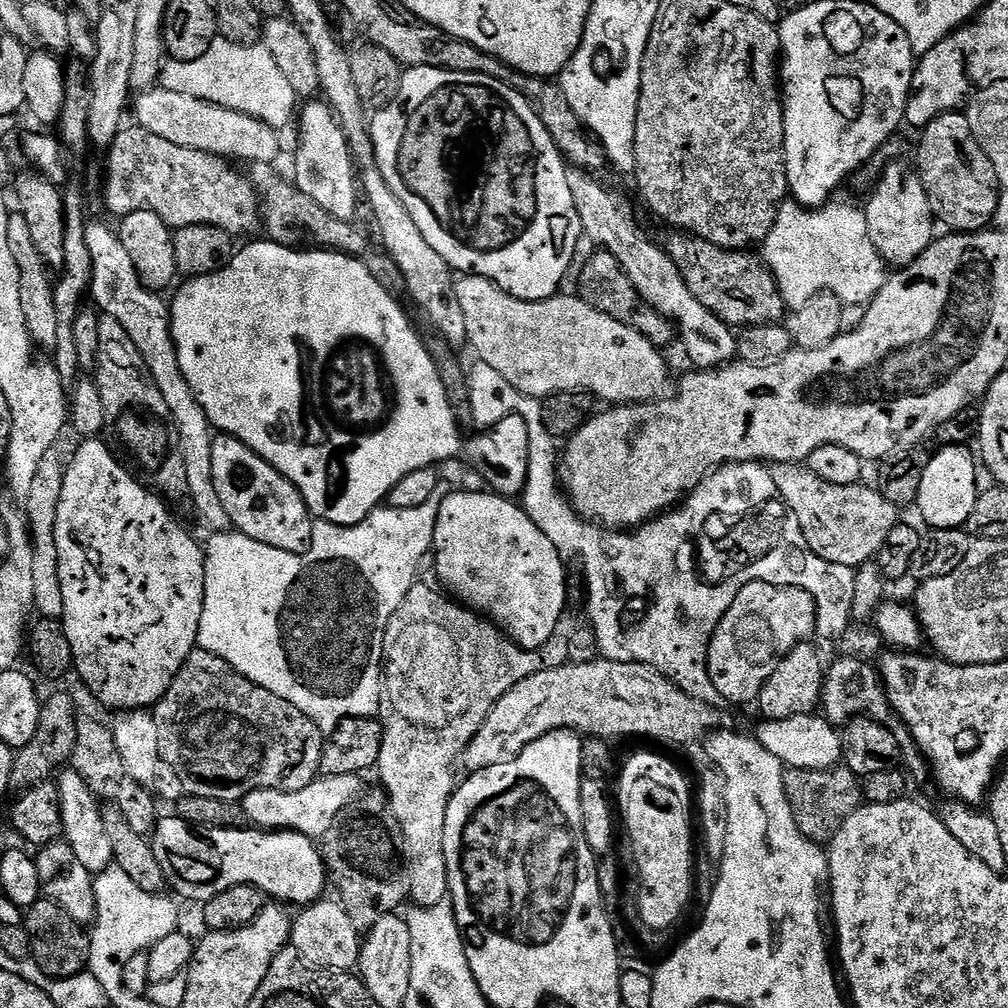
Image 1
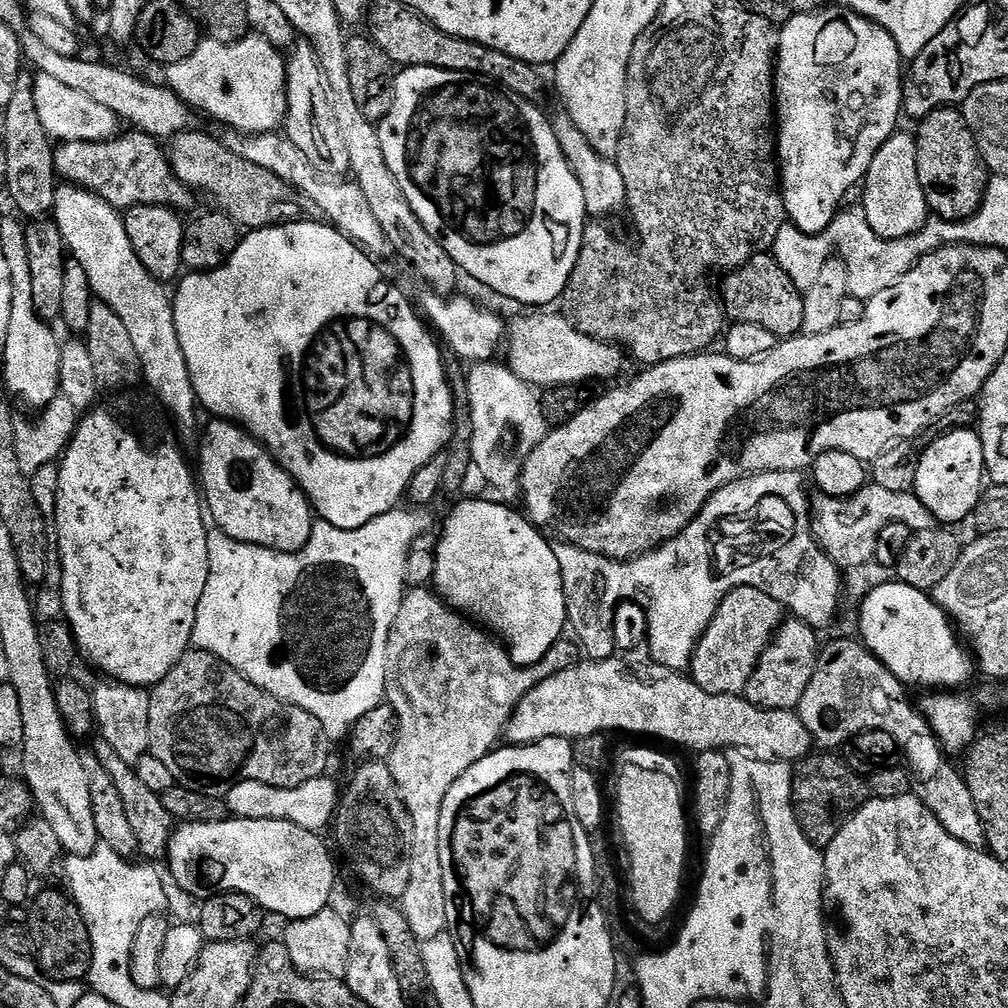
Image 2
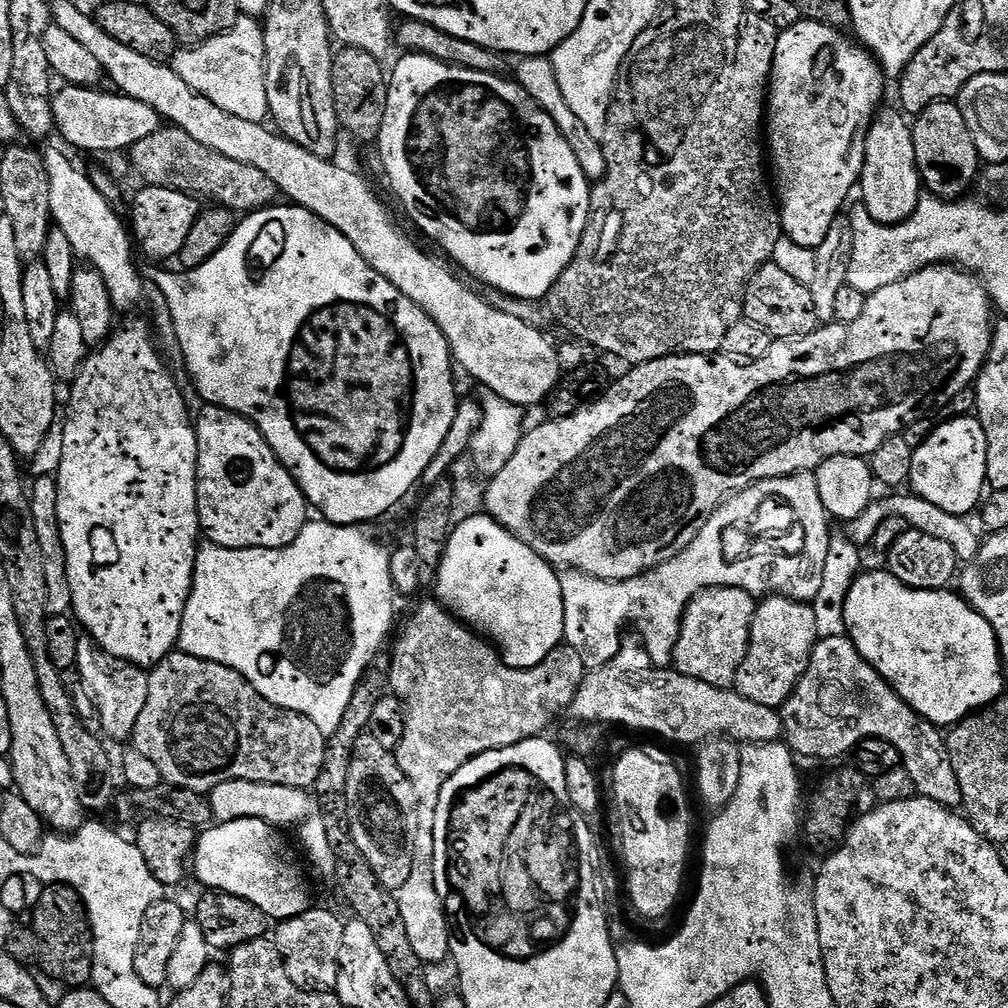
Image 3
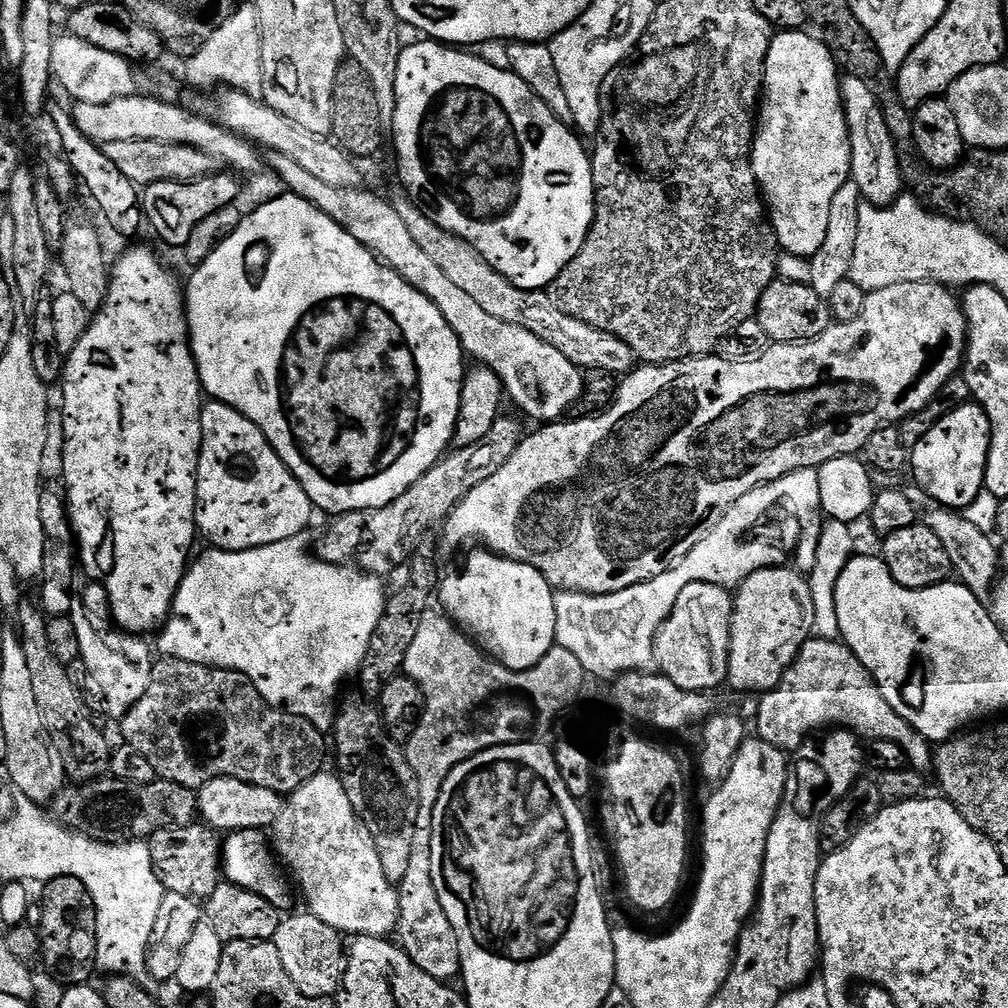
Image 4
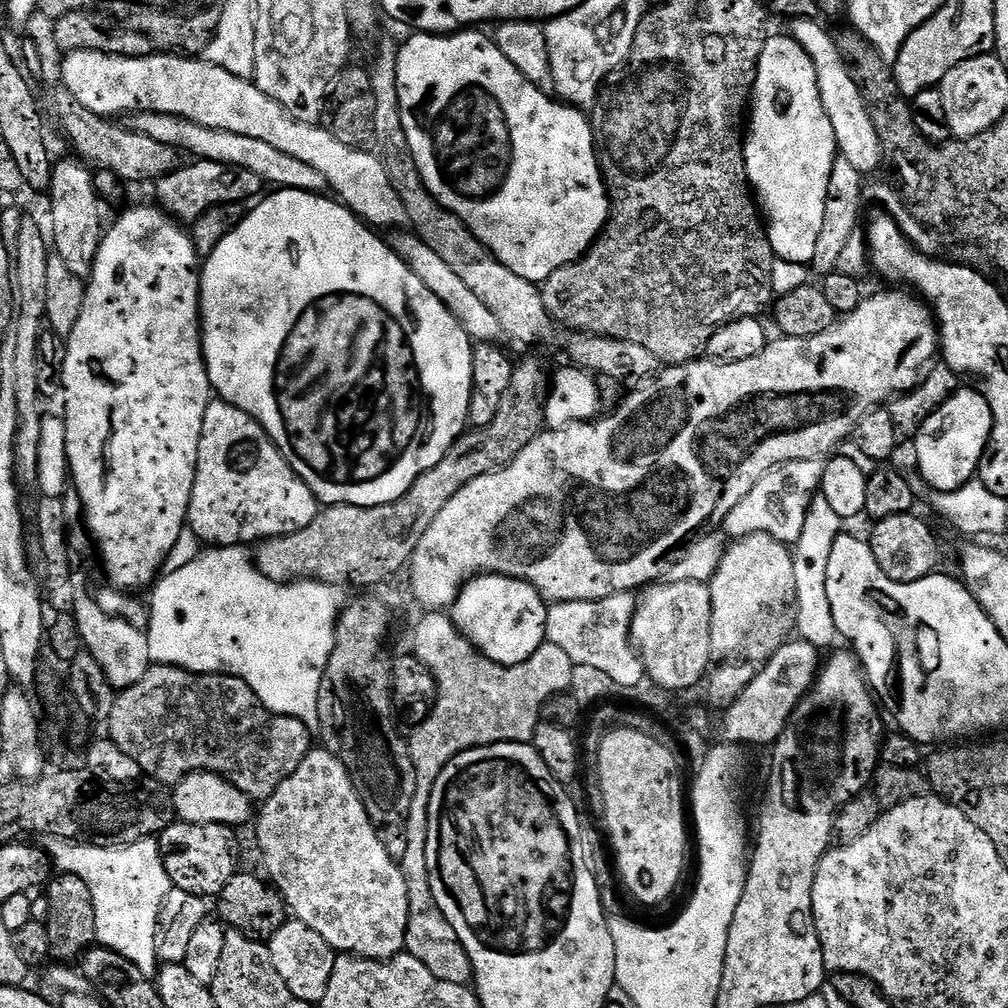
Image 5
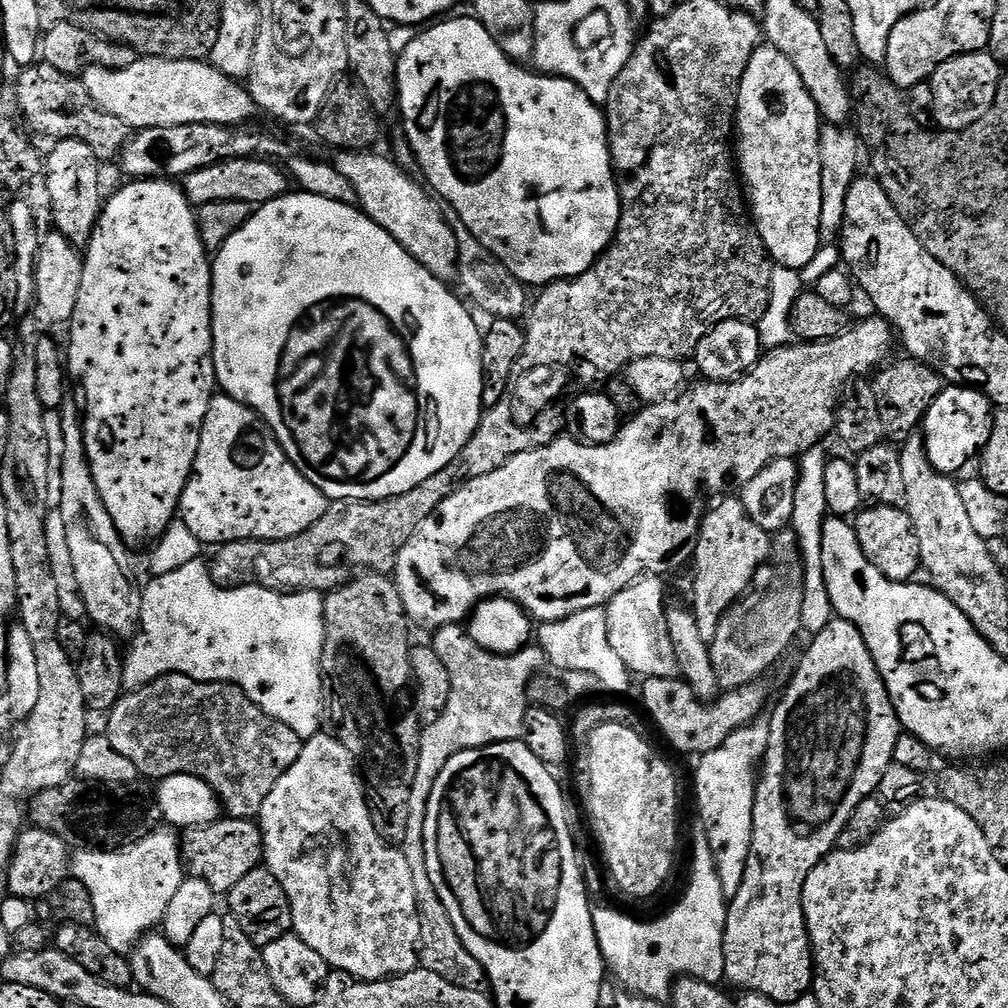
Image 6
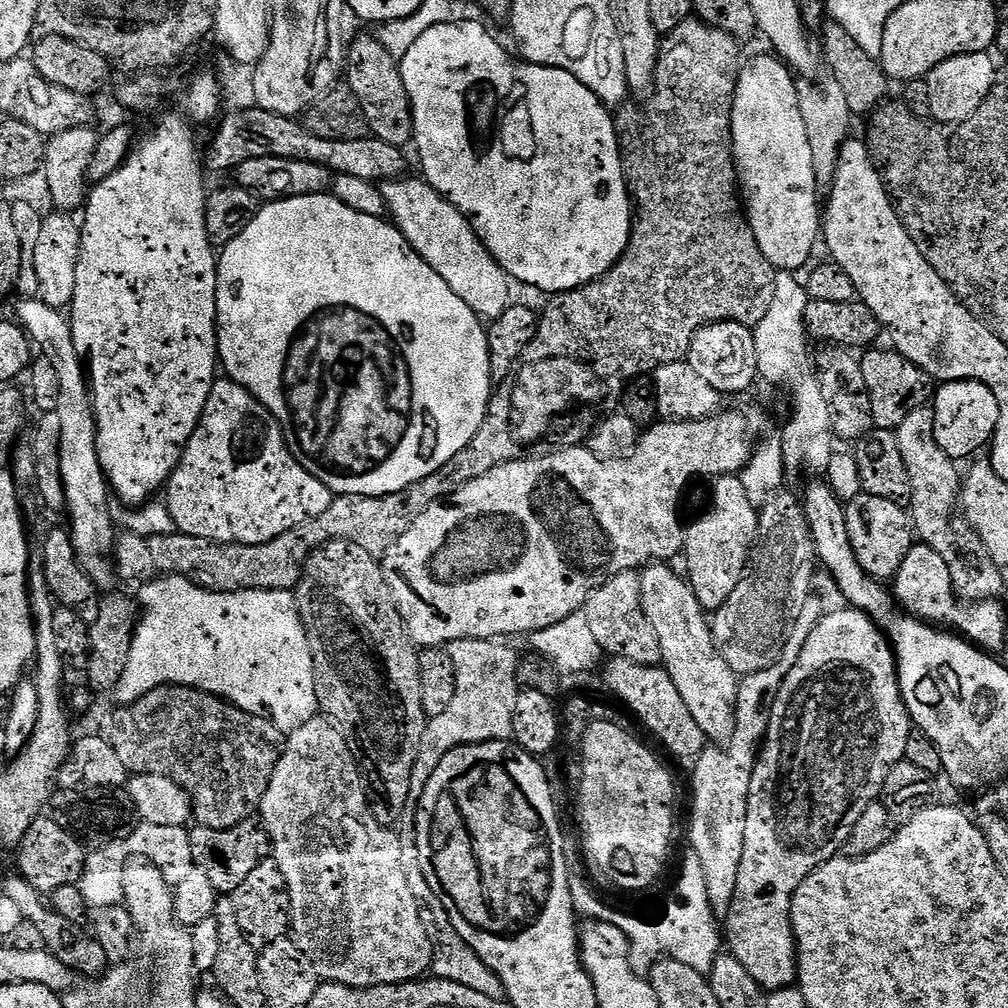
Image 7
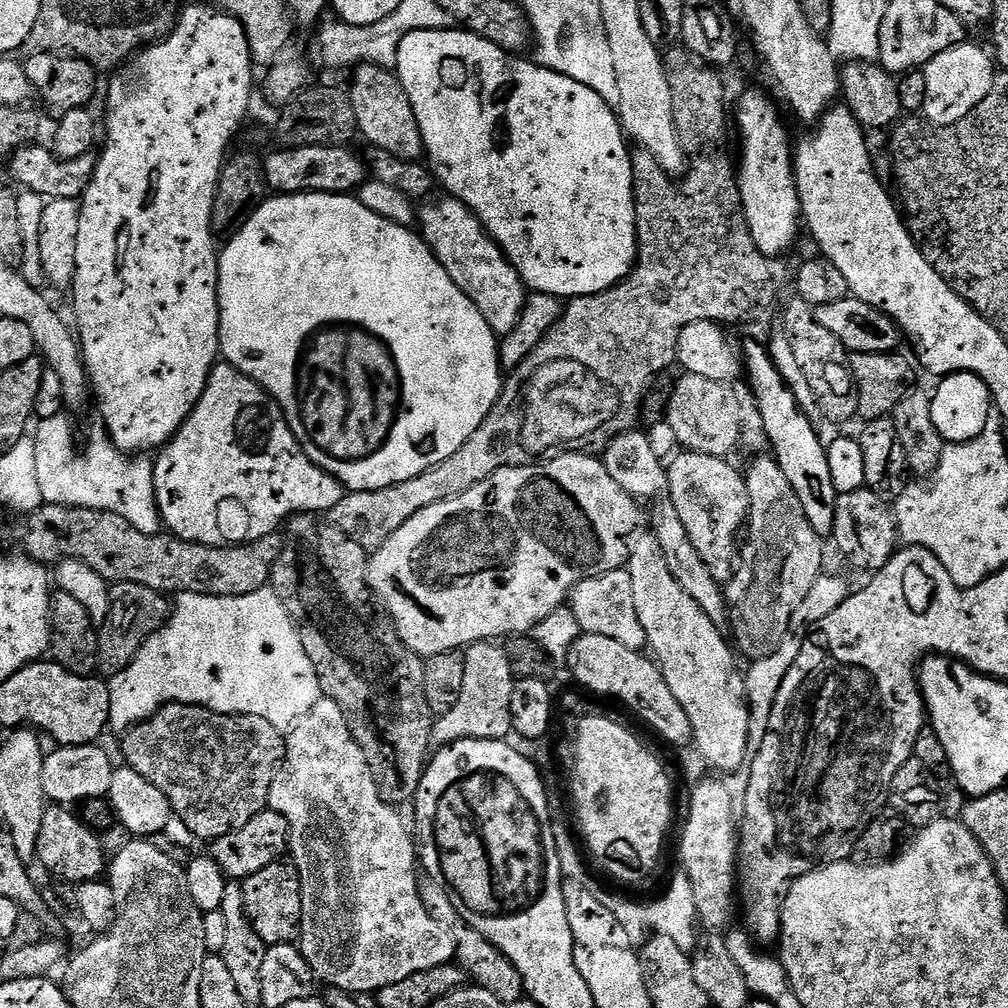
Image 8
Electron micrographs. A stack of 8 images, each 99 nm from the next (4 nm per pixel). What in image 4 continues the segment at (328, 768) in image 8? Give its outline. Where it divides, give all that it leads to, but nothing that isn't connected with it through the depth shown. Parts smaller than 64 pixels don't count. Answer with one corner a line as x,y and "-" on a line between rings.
328,771
317,772
284,800
282,810
270,829
275,855
282,861
291,879
300,883
300,892
308,903
307,911
326,922
326,926
348,938
391,937
400,923
400,893
397,885
386,878
382,870
382,860
378,858
378,850
356,816
354,806
344,789
343,779
337,773
335,776

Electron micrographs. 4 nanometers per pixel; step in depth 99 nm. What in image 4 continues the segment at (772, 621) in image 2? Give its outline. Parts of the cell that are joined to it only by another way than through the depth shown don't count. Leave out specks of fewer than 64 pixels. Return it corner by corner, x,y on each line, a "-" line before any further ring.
694,582
678,594
678,602
674,602
674,610
662,622
656,635
656,663
663,676
674,686
687,692
711,693
711,688
723,685
728,679
728,655
730,654
730,626
732,625
733,593
721,584

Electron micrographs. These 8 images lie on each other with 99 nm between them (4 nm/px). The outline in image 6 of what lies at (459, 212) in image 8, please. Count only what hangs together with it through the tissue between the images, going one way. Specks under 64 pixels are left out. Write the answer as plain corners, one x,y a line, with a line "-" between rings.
340,150
334,157
336,168
350,182
350,186
354,186
356,204
360,211
378,222
378,226
382,226
382,230
386,230
386,234
390,234
390,238
401,244
415,260
422,262
430,274
439,280
451,281
451,276
453,279
458,272
456,239
452,236
451,223
447,219
444,221
440,213
441,205
423,187
420,189
412,181
413,177
396,165
395,159
387,155
375,156
374,153
372,150

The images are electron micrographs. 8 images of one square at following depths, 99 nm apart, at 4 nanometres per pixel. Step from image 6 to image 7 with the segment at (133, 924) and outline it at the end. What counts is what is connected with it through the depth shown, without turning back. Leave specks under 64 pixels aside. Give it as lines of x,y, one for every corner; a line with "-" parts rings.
142,822
135,825
124,837
113,837
105,845
93,849
84,867
83,878
78,887
83,894
85,903
99,910
109,906
121,905
124,897
124,869
131,859
138,854
141,859
162,870
169,884
175,886
186,877
187,872
195,867
193,847
190,844
190,830
187,827
159,826
154,823

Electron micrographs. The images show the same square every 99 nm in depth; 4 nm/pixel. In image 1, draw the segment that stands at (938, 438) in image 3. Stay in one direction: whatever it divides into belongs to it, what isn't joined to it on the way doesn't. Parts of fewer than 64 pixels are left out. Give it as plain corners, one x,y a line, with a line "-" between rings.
962,444
939,449
929,455
926,470
922,470
922,486
918,486
915,503
929,529
964,528
967,525
978,495
976,464
978,468
973,449

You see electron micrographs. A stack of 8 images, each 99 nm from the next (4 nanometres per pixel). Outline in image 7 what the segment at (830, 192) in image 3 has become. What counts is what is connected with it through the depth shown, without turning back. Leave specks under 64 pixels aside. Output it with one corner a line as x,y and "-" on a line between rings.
769,54
769,56
756,56
752,61
745,63
740,70
740,81
736,83
736,93
734,94
734,106
732,107
732,156
736,160
736,171
738,173
739,183
742,185
742,196
746,201
746,215
748,217
748,224
754,230
754,238
758,242
758,246
762,250
762,254
766,254
766,258
770,263
772,263
772,267
781,271
781,272
790,272
793,274
799,273
799,268
803,266
804,263
807,262
808,259
812,256
812,251
815,250
816,244
818,248
818,241
822,236
822,204
816,201
816,188
818,189
818,181
816,179
816,171
814,170
814,154
810,154
810,138
806,138
806,122
802,122
802,110
798,106
798,94
797,94
797,81
792,81
793,73
790,71
787,64
784,63
783,60
777,58
775,55

